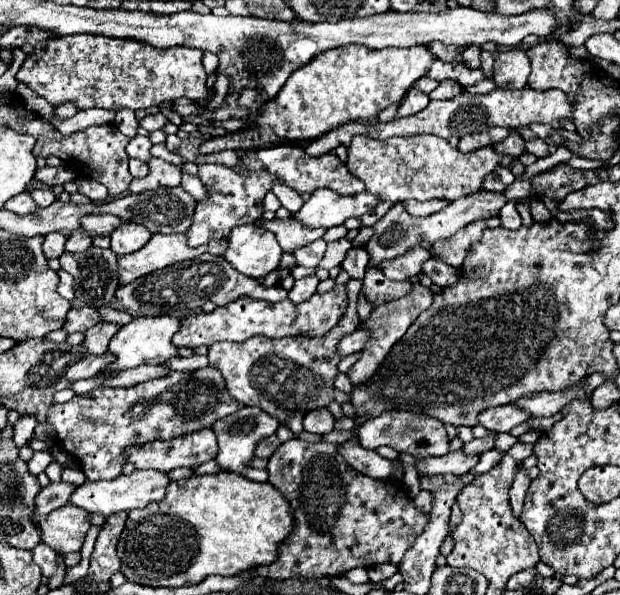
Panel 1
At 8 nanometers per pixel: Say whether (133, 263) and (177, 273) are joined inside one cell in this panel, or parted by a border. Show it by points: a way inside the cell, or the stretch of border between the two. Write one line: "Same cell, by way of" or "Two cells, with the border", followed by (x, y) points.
Two cells, with the border (120, 285), (129, 284), (140, 278), (140, 276), (151, 274), (166, 266), (193, 260), (200, 254), (210, 253), (214, 256), (223, 256)

